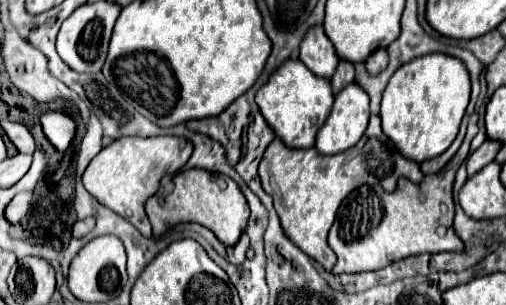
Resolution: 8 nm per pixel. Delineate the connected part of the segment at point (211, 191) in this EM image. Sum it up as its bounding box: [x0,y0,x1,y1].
[146,168,250,246]

